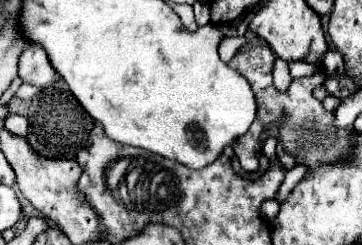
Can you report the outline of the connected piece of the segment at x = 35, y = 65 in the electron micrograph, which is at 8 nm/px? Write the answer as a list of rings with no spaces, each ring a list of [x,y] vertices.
[[[26,46],[20,54],[18,60],[18,76],[22,78],[22,82],[38,86],[38,88],[46,88],[52,86],[56,80],[56,72],[52,68],[52,64],[48,62],[46,52],[38,46]]]

